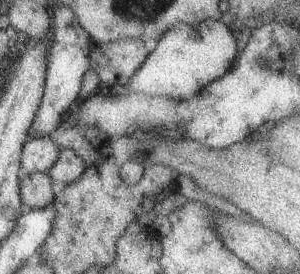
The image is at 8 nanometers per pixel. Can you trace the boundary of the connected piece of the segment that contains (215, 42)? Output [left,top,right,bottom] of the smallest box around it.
[125,18,237,100]

